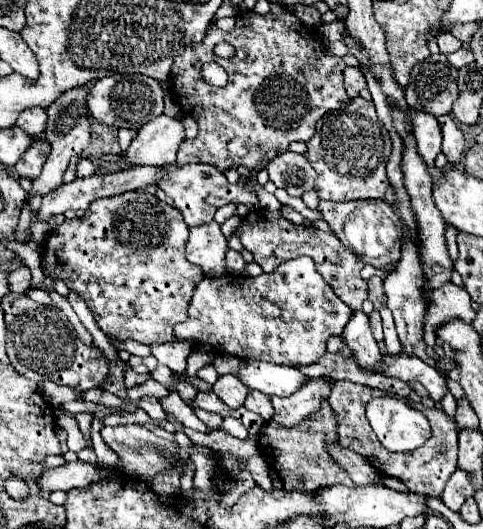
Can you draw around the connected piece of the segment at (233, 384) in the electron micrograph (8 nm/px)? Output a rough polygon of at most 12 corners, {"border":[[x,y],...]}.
{"border":[[222,375],[212,391],[238,409],[246,399],[246,385],[234,375]]}

